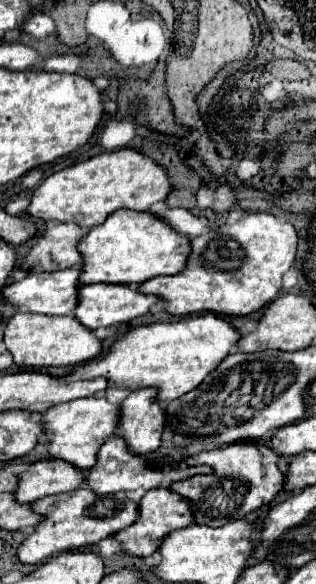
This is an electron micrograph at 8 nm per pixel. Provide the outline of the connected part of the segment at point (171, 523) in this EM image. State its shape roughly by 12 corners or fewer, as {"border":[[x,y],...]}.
{"border":[[151,489],[135,523],[115,533],[123,553],[147,557],[193,523],[187,499]]}

